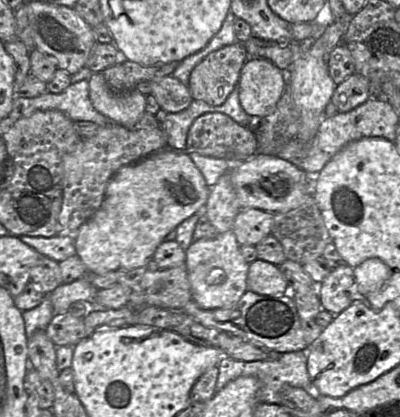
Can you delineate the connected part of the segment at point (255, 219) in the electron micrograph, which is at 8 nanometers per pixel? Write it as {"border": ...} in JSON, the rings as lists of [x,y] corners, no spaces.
{"border":[[[255,208],[241,209],[232,230],[240,245],[255,245],[271,234],[274,214]]]}

